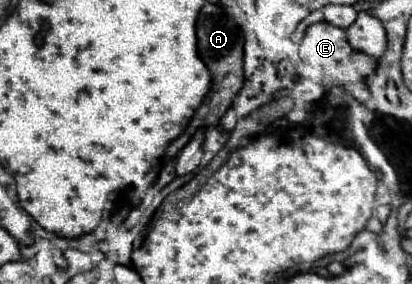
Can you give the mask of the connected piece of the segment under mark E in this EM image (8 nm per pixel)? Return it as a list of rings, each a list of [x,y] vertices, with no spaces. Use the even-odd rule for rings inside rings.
[[[320,21],[320,23],[314,23],[306,29],[304,33],[304,39],[300,43],[300,59],[314,67],[316,73],[314,73],[314,81],[320,81],[324,83],[326,87],[330,85],[338,85],[338,87],[344,87],[348,83],[356,83],[358,79],[362,77],[368,77],[374,69],[374,59],[370,55],[364,55],[364,53],[358,53],[354,51],[348,41],[346,41],[346,33],[326,21]]]

